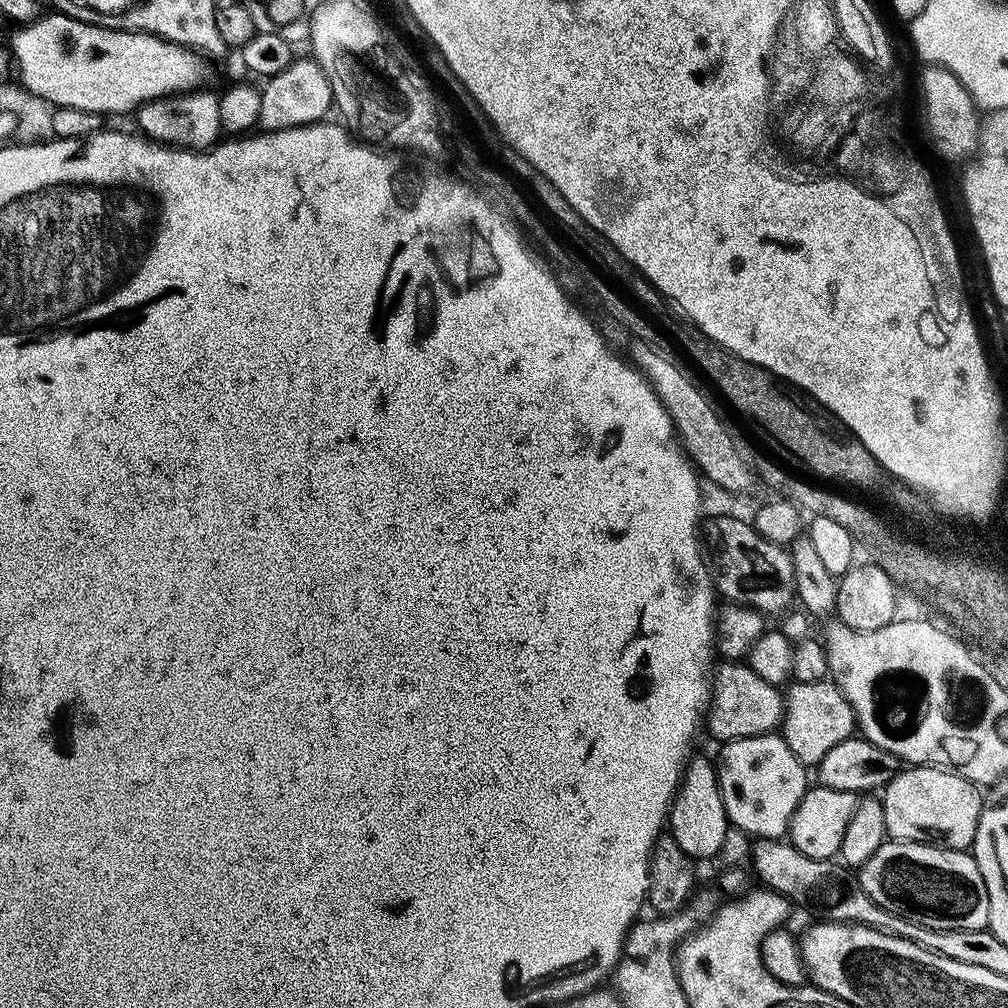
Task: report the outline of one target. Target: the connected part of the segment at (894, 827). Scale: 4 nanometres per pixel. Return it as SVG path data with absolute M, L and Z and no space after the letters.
M908 766L882 788L885 830L893 840L971 849L978 830L982 792L957 772L935 766Z

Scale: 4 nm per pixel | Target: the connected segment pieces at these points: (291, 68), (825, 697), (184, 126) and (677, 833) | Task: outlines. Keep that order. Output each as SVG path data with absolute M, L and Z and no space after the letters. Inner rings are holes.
M306 57L293 59L286 70L269 77L261 89L262 107L257 127L261 131L277 132L279 129L296 128L298 125L319 123L333 105L332 87L320 65Z
M831 679L793 683L787 689L783 699L782 735L784 741L806 766L816 766L828 750L851 737L857 727L856 715L852 713L850 702Z
M193 89L186 93L164 96L162 99L148 100L140 105L134 114L139 126L137 129L147 139L169 147L186 148L188 151L209 151L219 143L222 129L218 118L219 95L206 89Z
M693 755L685 769L683 781L673 799L666 821L674 841L696 862L716 856L728 840L730 825L722 802L720 783L716 777L716 764L706 757Z

